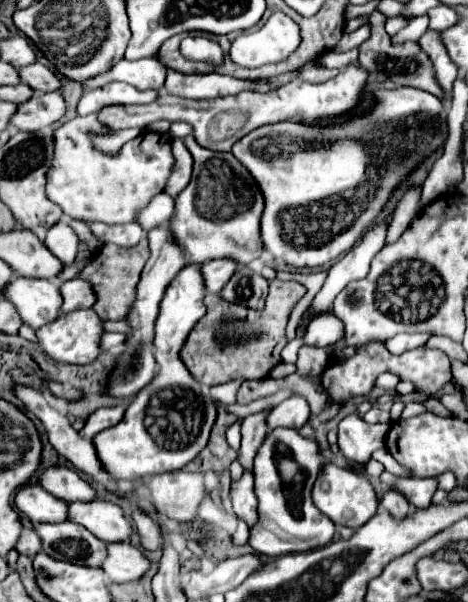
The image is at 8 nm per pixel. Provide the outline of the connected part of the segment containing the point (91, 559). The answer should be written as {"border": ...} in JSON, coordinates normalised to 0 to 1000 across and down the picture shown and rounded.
{"border":[[[83,869],[71,879],[88,895],[88,915],[113,929],[186,942],[216,942],[224,929],[224,902],[165,869]]]}

